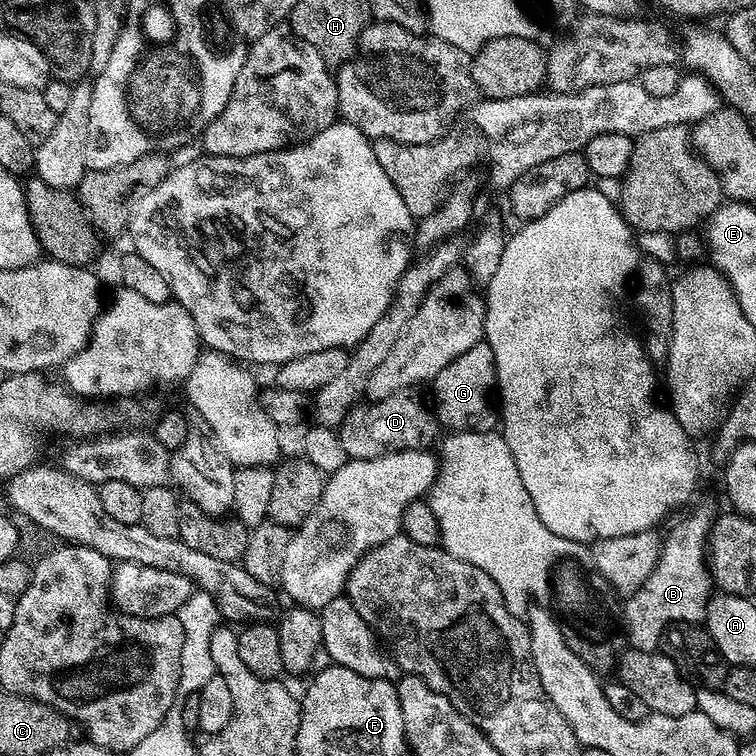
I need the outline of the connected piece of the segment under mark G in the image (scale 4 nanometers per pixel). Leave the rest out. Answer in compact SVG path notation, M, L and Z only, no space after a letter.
M487 342L475 344L466 354L454 358L442 374L431 381L430 404L436 413L437 425L448 427L452 432L491 432L497 427L498 416L494 411L493 399L496 388L496 363L494 350Z

